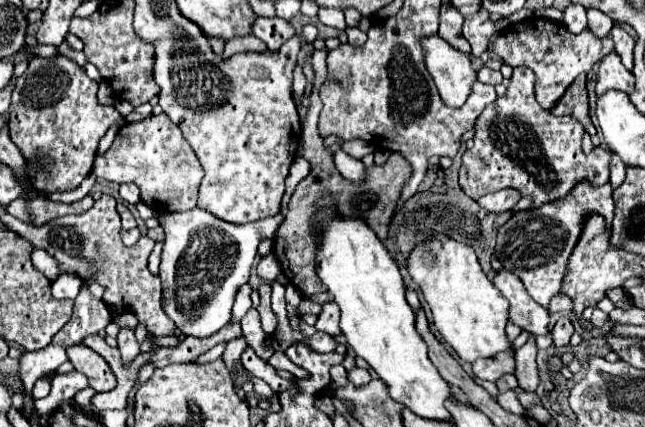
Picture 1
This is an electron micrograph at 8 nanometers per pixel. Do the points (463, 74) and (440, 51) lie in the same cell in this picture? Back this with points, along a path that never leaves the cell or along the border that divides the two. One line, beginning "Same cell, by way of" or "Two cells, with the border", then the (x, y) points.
Same cell, by way of (450, 67)

